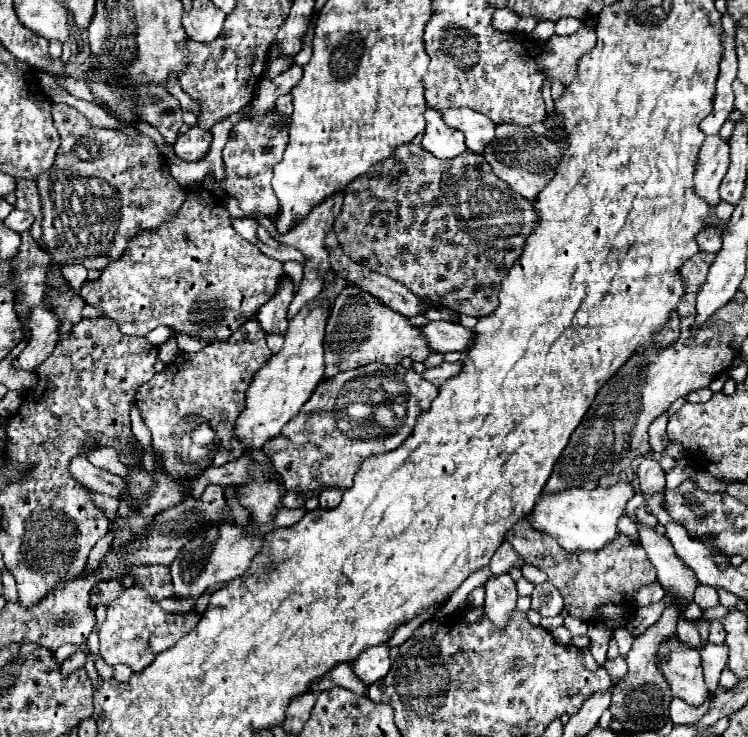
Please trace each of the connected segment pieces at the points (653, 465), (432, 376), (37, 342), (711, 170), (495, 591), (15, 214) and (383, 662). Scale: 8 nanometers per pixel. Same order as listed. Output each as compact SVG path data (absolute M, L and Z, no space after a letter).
M652 452L642 456L642 462L638 466L638 482L640 482L640 488L642 488L644 496L652 494L656 490L664 490L664 484L666 484L664 470L660 468L660 464L652 456Z
M458 360L458 362L444 362L444 364L440 364L440 366L432 368L432 370L426 370L422 376L424 376L428 382L432 382L434 386L440 386L440 384L444 384L448 378L456 376L460 370L462 370L462 360Z
M44 302L32 308L30 316L30 330L32 338L26 348L12 360L16 370L34 372L54 350L56 346L56 316L44 308Z
M706 136L700 148L694 188L704 200L708 200L712 208L720 202L718 186L728 172L728 164L730 164L730 140L722 140L720 136Z
M504 574L504 576L496 576L490 578L486 584L486 602L484 602L484 616L496 626L496 628L504 628L504 624L508 624L514 608L516 608L516 582Z
M12 208L12 212L10 212L8 218L4 220L4 226L20 234L20 232L24 232L24 230L30 230L32 222L34 222L34 216L32 216L30 212L22 212L22 210L18 210L18 208Z
M378 644L372 648L366 648L356 660L354 660L354 672L360 680L364 680L366 684L372 684L380 678L384 678L390 670L390 646Z

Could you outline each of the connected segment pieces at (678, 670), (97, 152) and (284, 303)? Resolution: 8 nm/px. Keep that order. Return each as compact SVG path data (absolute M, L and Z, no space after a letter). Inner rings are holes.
M678 634L670 636L658 648L658 668L670 684L672 696L698 706L708 698L708 688L702 678L700 650L680 644Z
M53 103L52 118L60 134L60 148L56 160L44 176L38 176L38 190L42 196L42 240L50 250L54 274L48 276L48 288L52 284L68 284L60 274L60 264L82 264L88 270L102 270L108 262L118 260L126 250L130 238L140 232L156 232L168 216L174 216L186 200L186 190L172 178L166 158L158 152L148 136L140 136L140 142L130 140L118 130L94 128L86 117L64 103Z
M284 276L280 280L276 294L258 310L258 322L264 328L264 332L286 334L286 328L288 328L286 310L292 298L294 298L294 282L290 276Z

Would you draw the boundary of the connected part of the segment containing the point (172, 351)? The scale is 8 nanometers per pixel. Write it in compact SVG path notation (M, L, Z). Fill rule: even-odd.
M172 334L172 338L170 338L168 342L164 342L164 344L158 348L158 356L160 356L160 360L162 360L164 364L170 364L170 362L176 360L178 354L180 354L180 350L178 350L176 338L174 338L174 334Z

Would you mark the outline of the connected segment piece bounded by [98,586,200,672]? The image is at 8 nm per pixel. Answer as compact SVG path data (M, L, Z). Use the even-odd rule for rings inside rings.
M132 586L126 588L122 598L112 602L108 606L106 622L102 624L98 636L100 636L100 654L110 664L128 664L134 672L140 672L146 668L156 654L172 648L188 630L192 630L198 624L200 616L196 612L186 614L170 614L164 612L146 592Z

